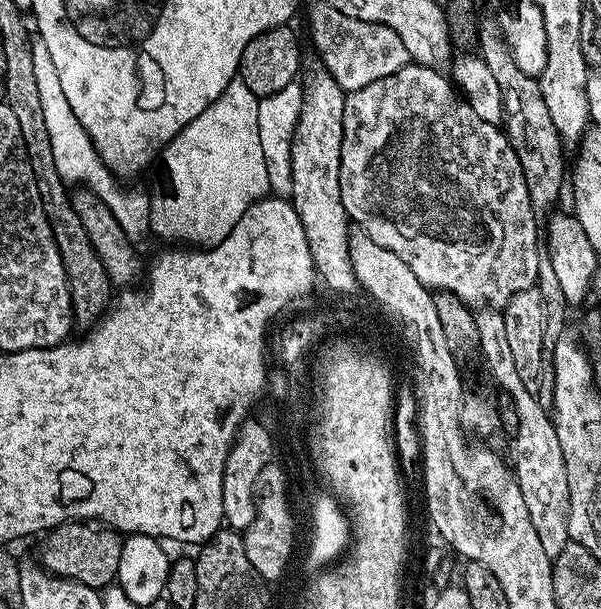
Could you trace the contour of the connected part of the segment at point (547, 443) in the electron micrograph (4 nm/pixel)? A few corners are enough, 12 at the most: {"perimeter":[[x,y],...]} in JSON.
{"perimeter":[[475,315],[478,350],[517,409],[515,463],[545,553],[569,541],[569,477],[550,410],[517,373],[505,321]]}

